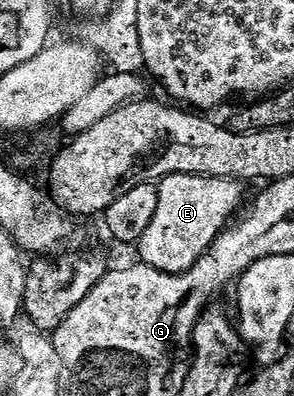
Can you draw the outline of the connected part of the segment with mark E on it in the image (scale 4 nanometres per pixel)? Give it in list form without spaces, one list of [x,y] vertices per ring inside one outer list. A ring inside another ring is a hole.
[[[169,175],[166,179],[160,180],[157,188],[159,206],[155,208],[155,218],[152,219],[147,233],[143,233],[139,244],[140,262],[172,275],[191,269],[204,257],[210,245],[217,240],[217,236],[230,226],[234,218],[232,215],[237,210],[242,210],[241,187],[242,184],[236,179],[216,179],[206,175]]]

